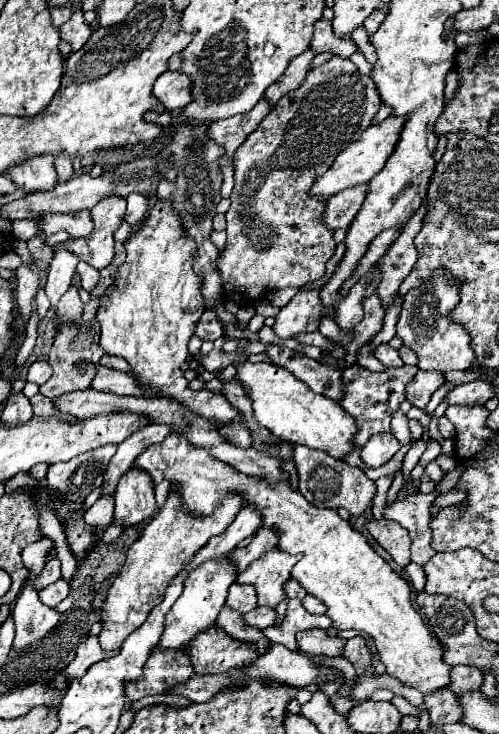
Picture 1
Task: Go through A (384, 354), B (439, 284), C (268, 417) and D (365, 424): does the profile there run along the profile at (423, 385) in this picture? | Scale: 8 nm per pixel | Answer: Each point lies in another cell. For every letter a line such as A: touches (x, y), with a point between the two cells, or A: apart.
A: apart
B: touches (431, 371)
C: apart
D: touches (410, 383)

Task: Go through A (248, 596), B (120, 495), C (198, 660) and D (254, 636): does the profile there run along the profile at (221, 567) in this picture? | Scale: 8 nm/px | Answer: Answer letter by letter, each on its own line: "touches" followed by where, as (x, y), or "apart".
A: touches (227, 592)
B: apart
C: touches (198, 635)
D: touches (218, 615)

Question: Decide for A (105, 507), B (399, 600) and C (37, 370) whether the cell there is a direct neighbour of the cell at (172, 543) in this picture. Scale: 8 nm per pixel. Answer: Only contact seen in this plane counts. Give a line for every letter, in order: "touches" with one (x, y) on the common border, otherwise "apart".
A: apart
B: touches (206, 515)
C: apart

